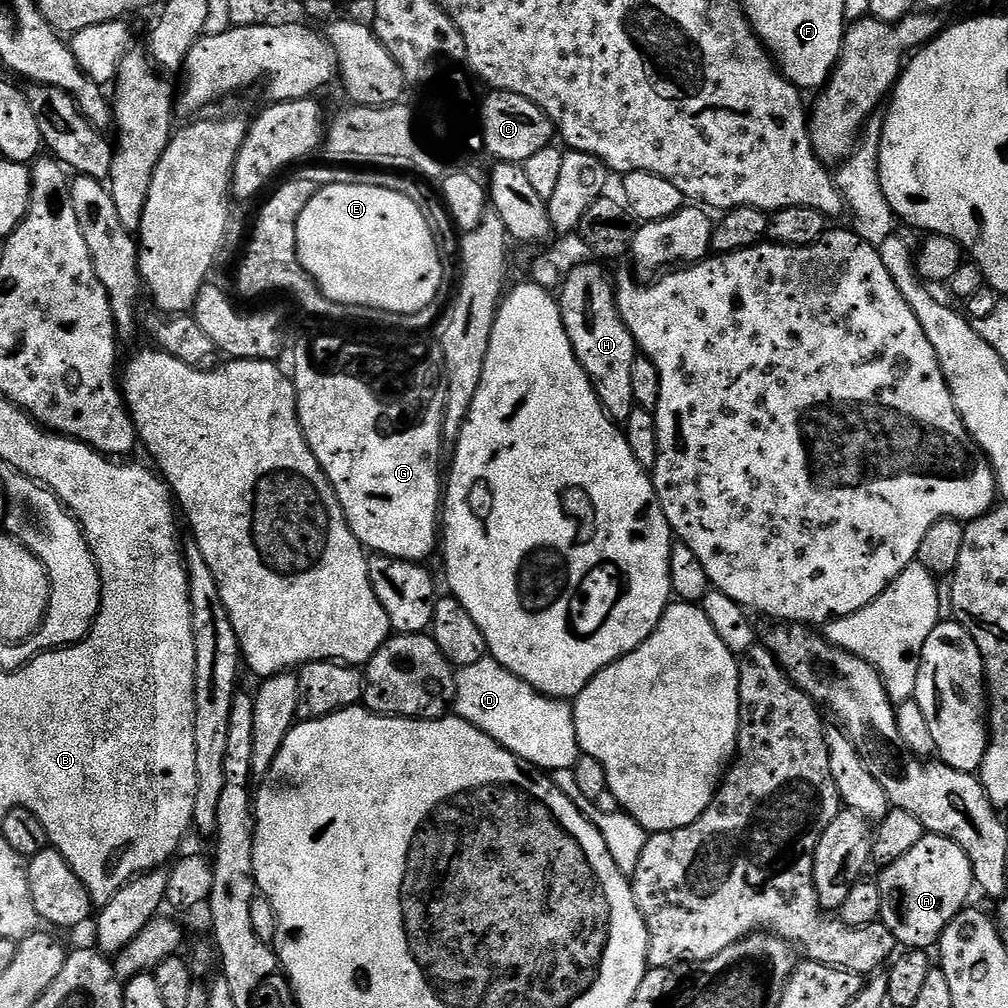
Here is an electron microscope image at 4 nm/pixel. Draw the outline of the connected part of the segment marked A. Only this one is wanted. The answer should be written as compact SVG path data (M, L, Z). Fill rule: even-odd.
M925 834L918 846L902 854L878 876L882 894L880 920L894 934L897 945L905 949L925 950L939 945L940 935L958 913L969 903L968 895L974 892L970 858L950 838Z

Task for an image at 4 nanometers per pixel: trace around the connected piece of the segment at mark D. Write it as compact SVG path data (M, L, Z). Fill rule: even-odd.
M491 658L479 660L474 666L456 672L455 715L470 722L491 743L501 744L515 759L524 760L548 774L575 768L582 755L572 710L569 701L544 696Z

